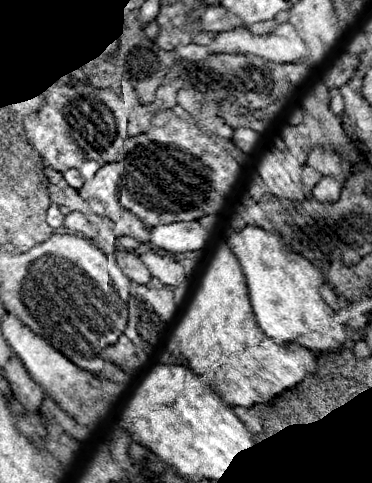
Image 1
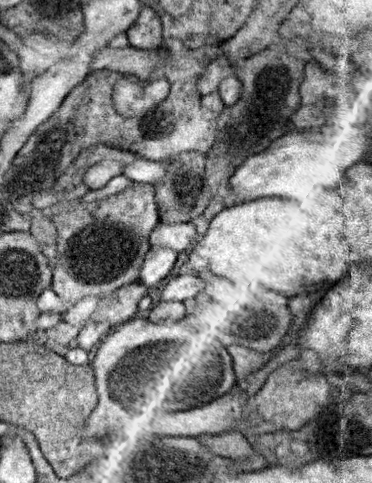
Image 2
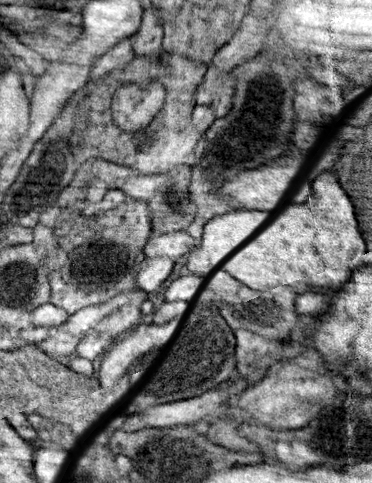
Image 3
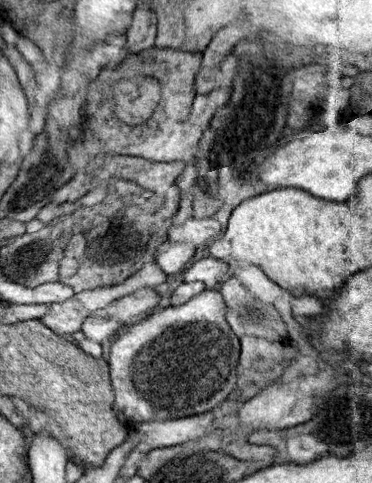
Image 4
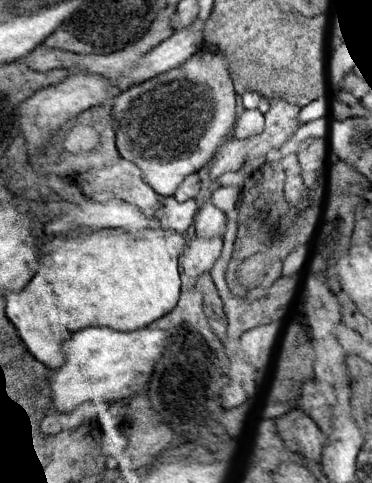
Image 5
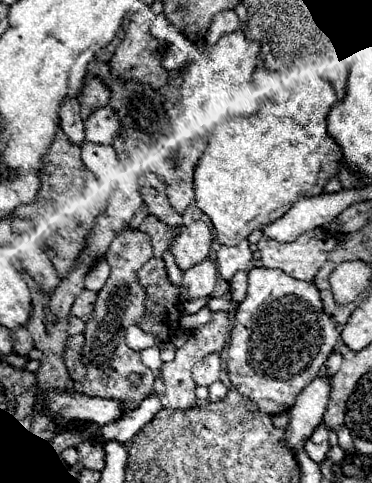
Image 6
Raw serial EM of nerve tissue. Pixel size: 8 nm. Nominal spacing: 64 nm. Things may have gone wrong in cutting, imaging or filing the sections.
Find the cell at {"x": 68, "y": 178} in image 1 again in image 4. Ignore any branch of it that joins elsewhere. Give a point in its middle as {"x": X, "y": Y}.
{"x": 22, "y": 312}

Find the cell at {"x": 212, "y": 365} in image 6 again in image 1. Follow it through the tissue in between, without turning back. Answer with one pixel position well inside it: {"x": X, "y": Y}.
{"x": 80, "y": 223}

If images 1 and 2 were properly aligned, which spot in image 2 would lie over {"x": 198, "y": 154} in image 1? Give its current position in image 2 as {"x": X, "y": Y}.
{"x": 92, "y": 218}

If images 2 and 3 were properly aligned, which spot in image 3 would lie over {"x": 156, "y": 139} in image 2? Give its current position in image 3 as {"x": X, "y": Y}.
{"x": 148, "y": 153}

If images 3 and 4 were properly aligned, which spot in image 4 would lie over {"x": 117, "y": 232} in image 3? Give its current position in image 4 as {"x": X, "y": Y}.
{"x": 141, "y": 210}

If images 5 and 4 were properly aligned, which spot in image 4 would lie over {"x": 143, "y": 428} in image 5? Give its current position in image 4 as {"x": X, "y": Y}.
{"x": 301, "y": 96}

